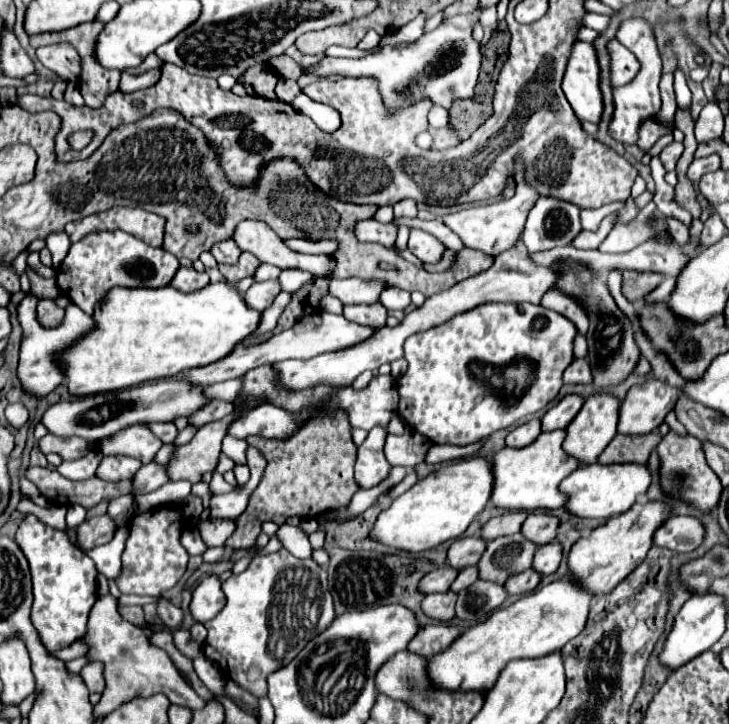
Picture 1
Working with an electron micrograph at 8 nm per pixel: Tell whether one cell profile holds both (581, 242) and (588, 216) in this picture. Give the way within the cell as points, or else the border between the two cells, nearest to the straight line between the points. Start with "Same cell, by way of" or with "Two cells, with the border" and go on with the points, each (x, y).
Two cells, with the border (582, 230), (590, 232), (597, 231), (599, 225), (601, 224), (601, 221), (607, 215), (614, 213)

